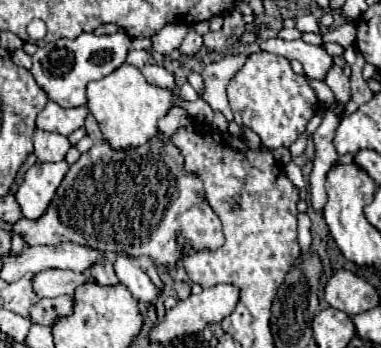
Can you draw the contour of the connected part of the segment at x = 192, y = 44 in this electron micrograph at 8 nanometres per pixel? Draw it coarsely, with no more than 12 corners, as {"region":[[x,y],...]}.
{"region":[[190,30],[178,50],[196,56],[202,48],[202,36]]}

